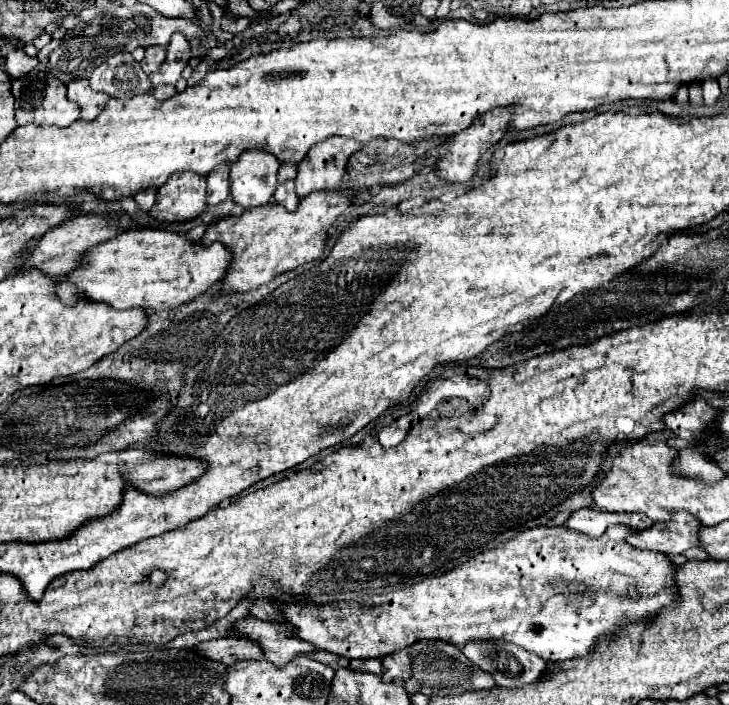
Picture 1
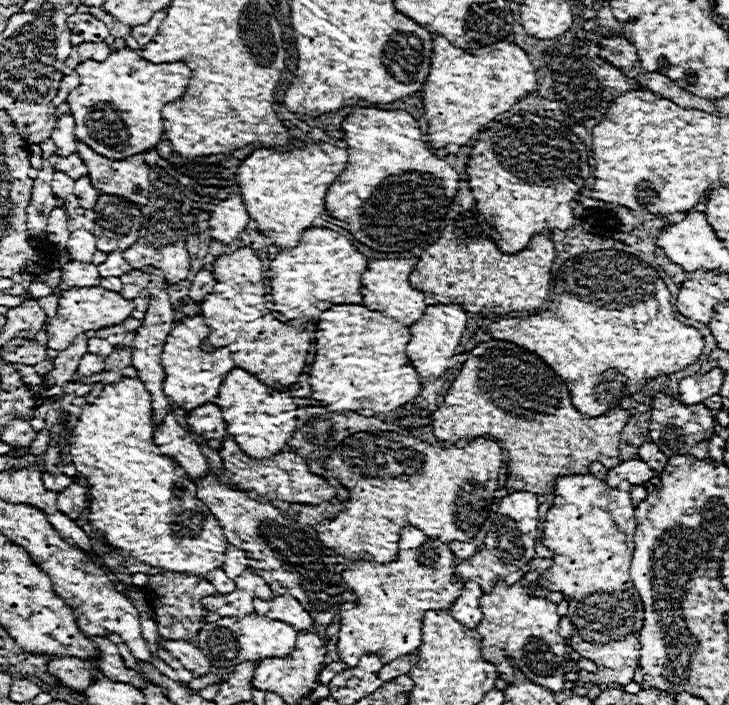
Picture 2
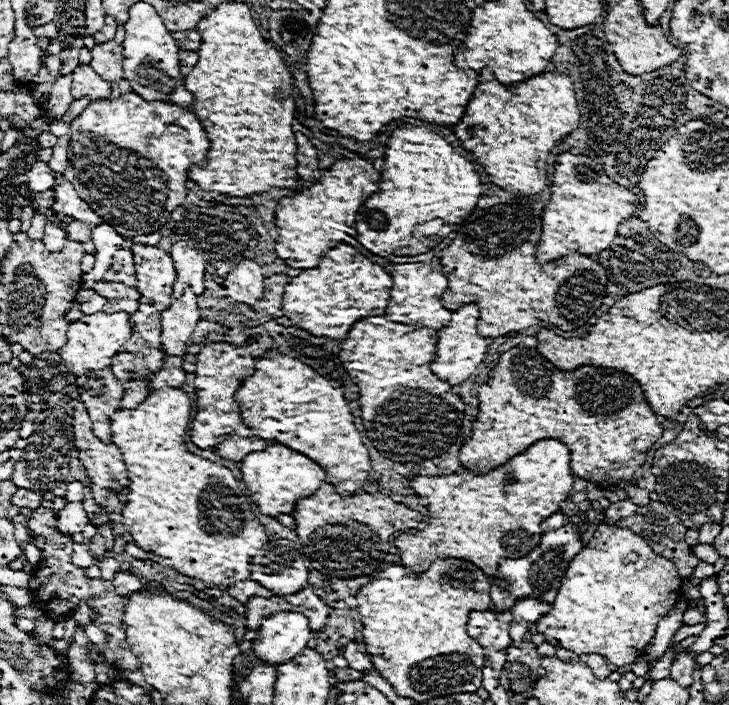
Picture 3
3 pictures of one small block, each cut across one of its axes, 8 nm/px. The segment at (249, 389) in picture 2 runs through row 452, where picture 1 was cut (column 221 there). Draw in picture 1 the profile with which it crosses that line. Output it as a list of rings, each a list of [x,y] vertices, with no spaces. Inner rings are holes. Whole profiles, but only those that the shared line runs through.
[[[132,228],[90,248],[80,266],[60,280],[56,296],[66,306],[74,306],[84,298],[90,302],[104,302],[114,310],[168,310],[212,288],[224,276],[226,264],[230,264],[230,252],[226,252],[222,244],[206,248],[202,244],[190,244],[176,232]]]

